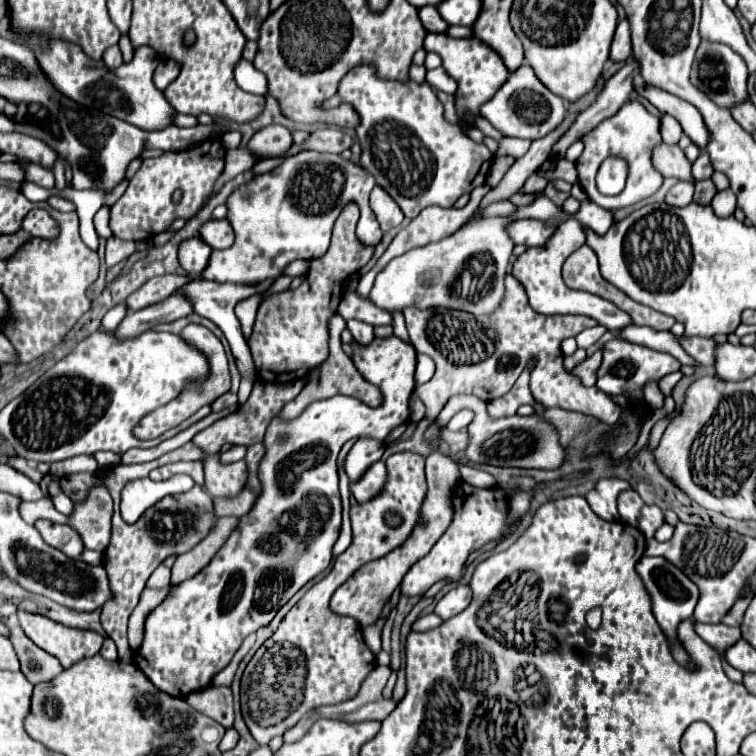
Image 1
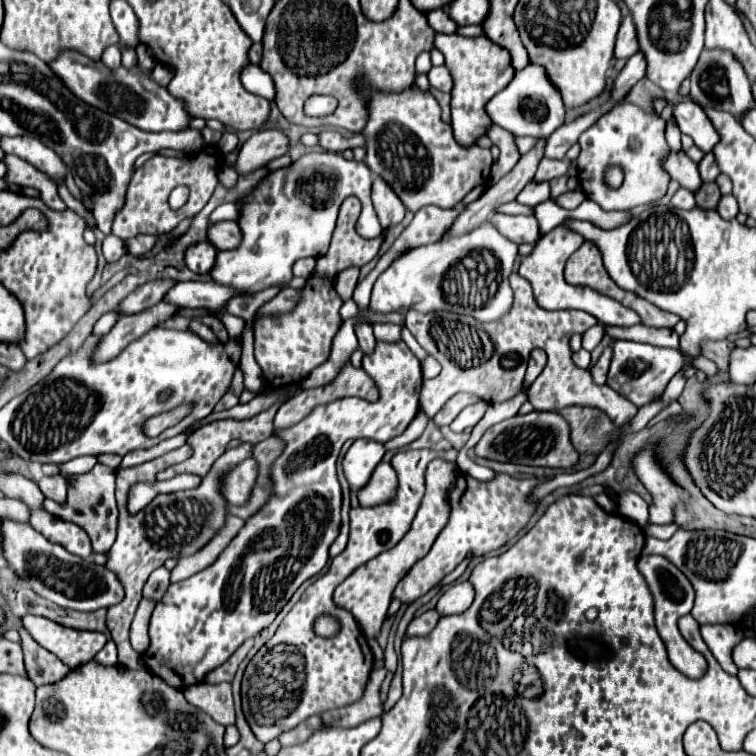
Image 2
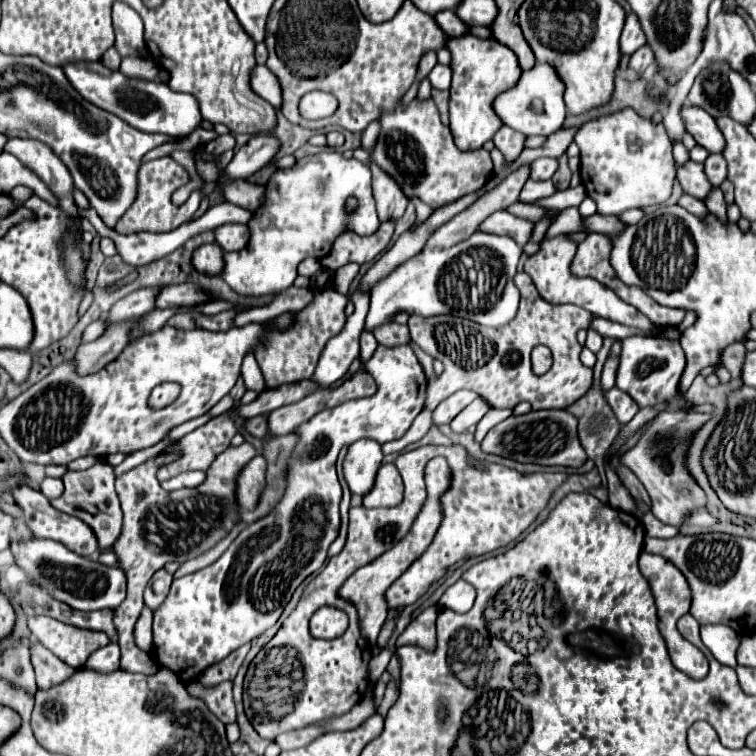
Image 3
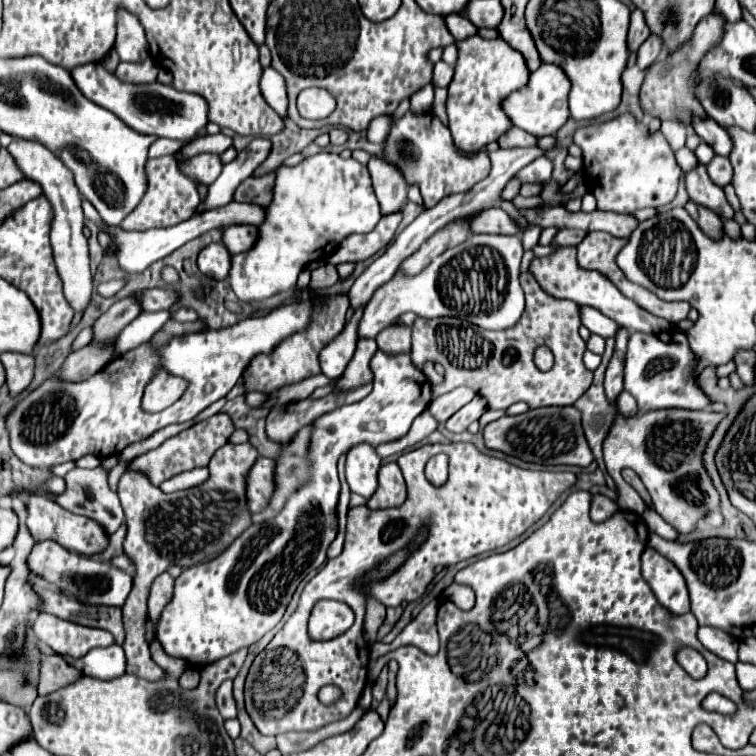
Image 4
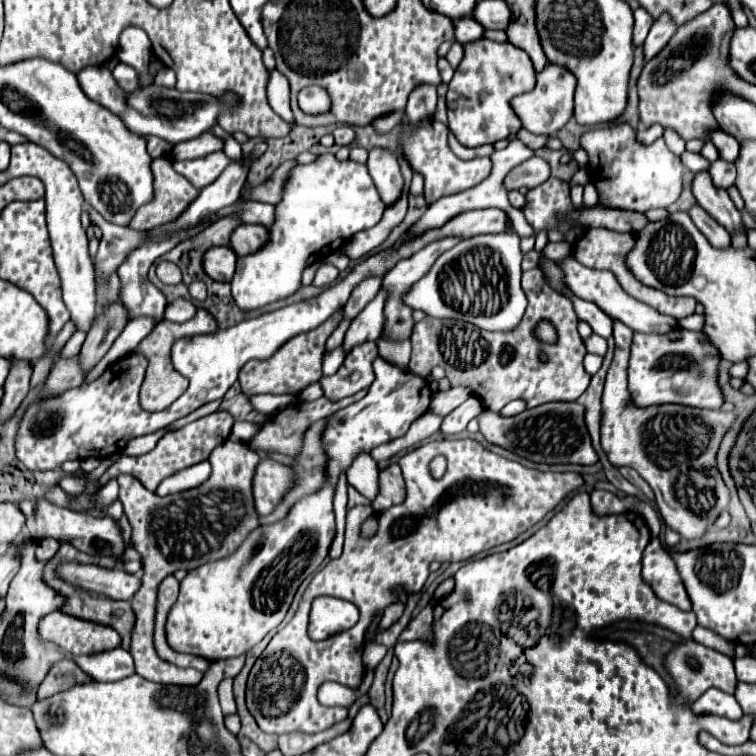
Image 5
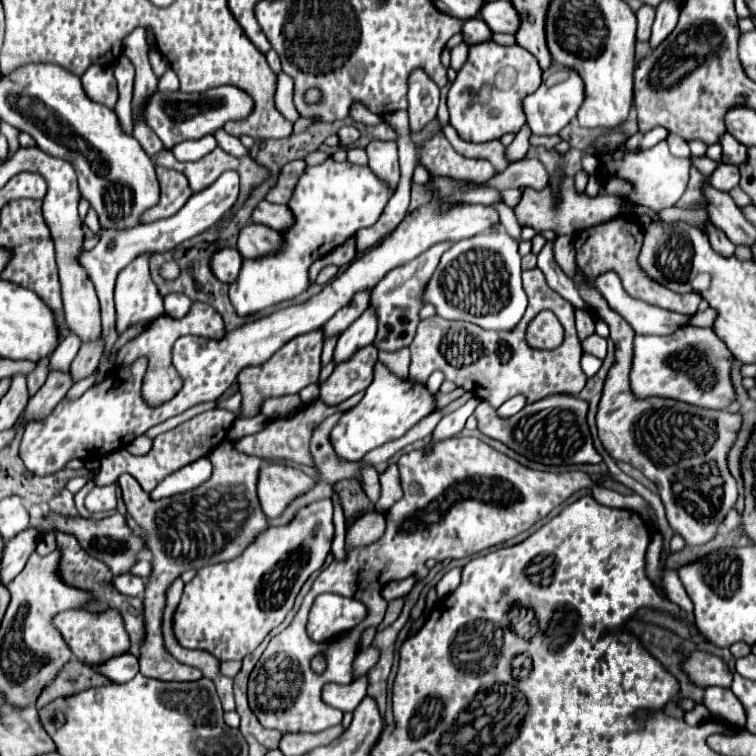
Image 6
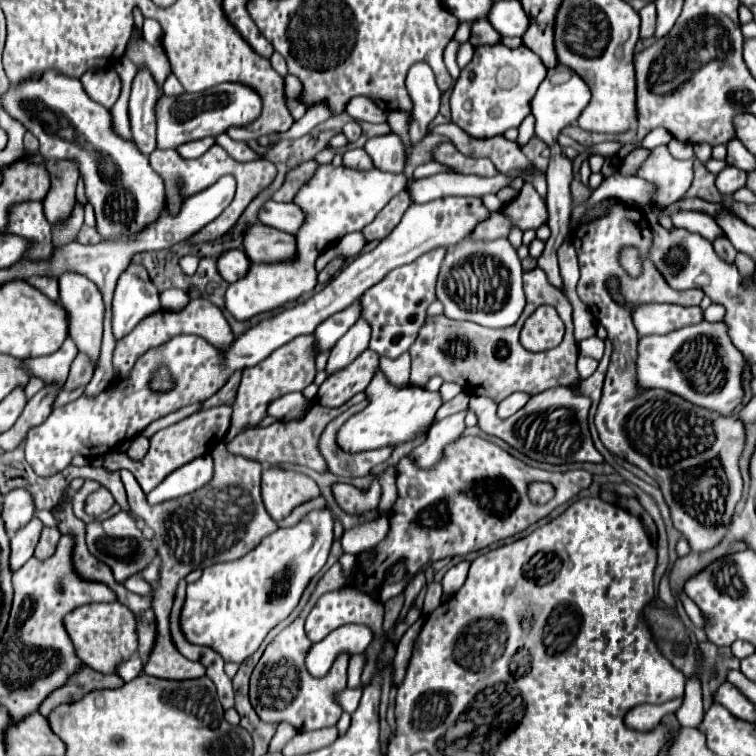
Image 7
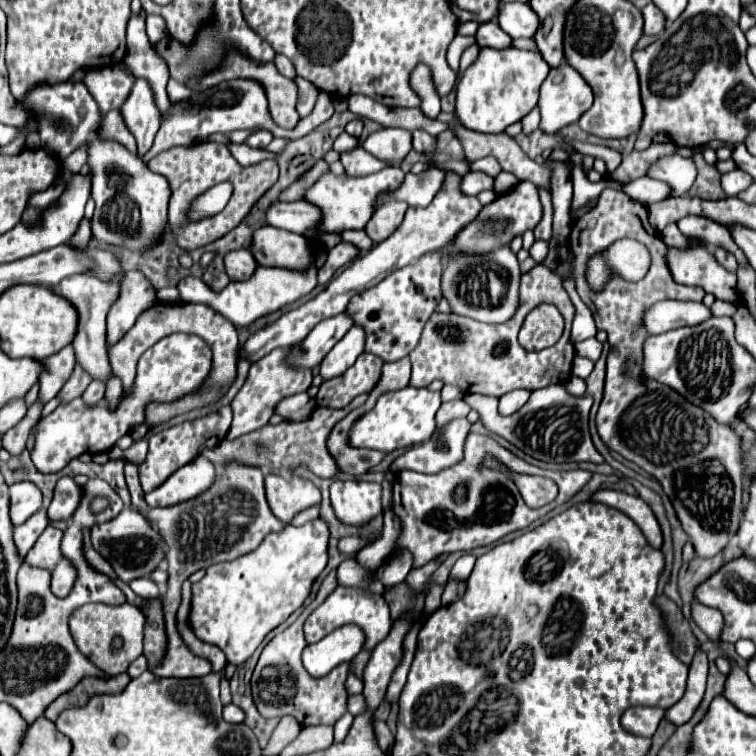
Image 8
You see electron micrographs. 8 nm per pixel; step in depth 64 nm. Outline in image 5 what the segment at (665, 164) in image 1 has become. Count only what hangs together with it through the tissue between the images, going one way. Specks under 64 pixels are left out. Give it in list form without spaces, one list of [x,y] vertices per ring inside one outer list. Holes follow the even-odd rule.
[[[698,172],[694,176],[694,180],[692,180],[692,194],[694,194],[698,206],[702,206],[728,232],[732,232],[736,228],[746,230],[744,224],[742,224],[742,220],[740,220],[740,212],[732,204],[728,192],[722,190],[722,188],[716,188],[712,184],[708,172]]]

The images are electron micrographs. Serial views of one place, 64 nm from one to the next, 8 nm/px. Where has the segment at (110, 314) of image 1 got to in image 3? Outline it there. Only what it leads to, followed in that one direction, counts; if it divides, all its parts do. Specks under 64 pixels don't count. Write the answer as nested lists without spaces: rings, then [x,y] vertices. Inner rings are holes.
[[[100,318],[100,320],[96,320],[92,326],[88,326],[86,328],[86,332],[84,332],[84,342],[92,342],[92,340],[96,340],[96,338],[100,338],[102,334],[104,334],[104,318]]]

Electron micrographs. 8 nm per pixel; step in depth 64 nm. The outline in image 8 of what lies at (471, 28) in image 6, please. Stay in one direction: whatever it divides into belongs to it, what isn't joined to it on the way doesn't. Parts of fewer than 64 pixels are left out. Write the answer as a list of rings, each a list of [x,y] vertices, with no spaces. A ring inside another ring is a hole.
[[[494,20],[478,26],[478,32],[476,32],[478,46],[490,46],[490,48],[502,50],[502,48],[510,48],[510,42],[512,42],[512,38],[508,34],[504,34]]]

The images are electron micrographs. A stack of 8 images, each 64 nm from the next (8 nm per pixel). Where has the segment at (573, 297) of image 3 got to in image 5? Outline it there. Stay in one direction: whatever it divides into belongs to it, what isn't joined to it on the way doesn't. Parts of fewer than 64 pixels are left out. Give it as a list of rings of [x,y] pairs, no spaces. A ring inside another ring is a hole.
[[[574,254],[566,256],[564,260],[556,262],[560,266],[560,270],[564,272],[564,286],[578,298],[582,300],[588,300],[588,302],[594,302],[604,314],[608,314],[610,318],[614,320],[620,320],[622,324],[626,324],[628,328],[632,328],[634,332],[654,332],[654,334],[666,334],[670,330],[676,328],[676,320],[672,316],[664,316],[660,312],[656,312],[654,308],[650,308],[648,304],[642,304],[638,302],[636,298],[628,296],[620,284],[616,282],[614,274],[612,272],[602,272],[602,270],[590,270],[582,264],[578,264],[578,260],[574,258]]]

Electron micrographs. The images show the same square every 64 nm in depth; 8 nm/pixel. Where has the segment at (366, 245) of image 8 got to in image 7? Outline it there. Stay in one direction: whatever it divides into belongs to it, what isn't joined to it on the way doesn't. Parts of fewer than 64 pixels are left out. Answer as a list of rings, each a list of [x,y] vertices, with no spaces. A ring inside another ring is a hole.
[[[354,232],[354,234],[348,234],[346,238],[340,240],[340,244],[334,244],[332,248],[328,248],[324,254],[318,256],[316,260],[316,272],[320,272],[330,260],[334,258],[344,258],[344,260],[350,260],[354,256],[358,256],[362,252],[362,248],[366,246],[366,240],[362,238],[362,234]]]

